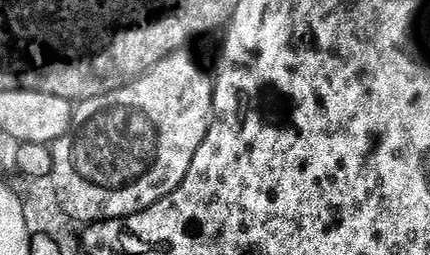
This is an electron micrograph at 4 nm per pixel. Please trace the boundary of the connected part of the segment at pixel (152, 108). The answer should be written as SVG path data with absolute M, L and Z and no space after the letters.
M185 53L163 56L138 78L130 80L129 85L74 105L67 132L63 132L63 136L56 138L49 146L51 172L48 176L51 188L55 188L59 208L63 208L74 223L125 218L155 204L155 200L167 196L167 192L174 190L183 180L187 164L191 164L191 156L195 156L195 148L199 148L199 140L203 140L213 117L210 75L197 70L192 56Z

